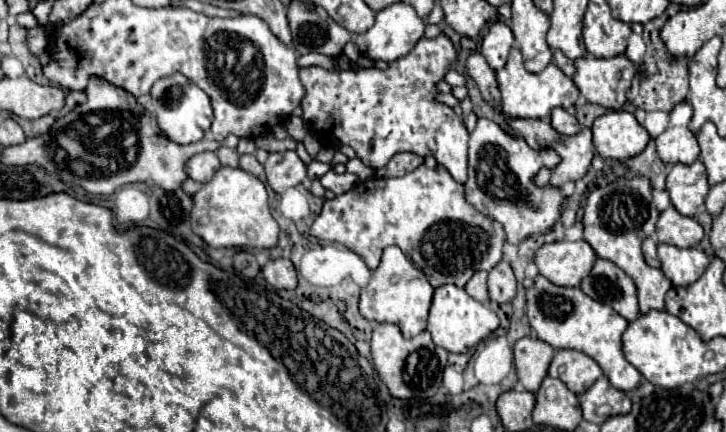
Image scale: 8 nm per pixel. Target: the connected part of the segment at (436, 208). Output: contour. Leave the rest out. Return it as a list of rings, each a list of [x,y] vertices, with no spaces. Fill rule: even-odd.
[[[420,165],[404,177],[378,177],[356,183],[354,189],[332,201],[324,201],[310,235],[342,243],[358,253],[370,269],[380,265],[386,247],[398,245],[428,277],[434,289],[448,283],[464,287],[476,271],[490,271],[502,259],[502,247],[506,243],[504,229],[466,203],[464,185],[456,183],[442,165],[438,169]]]

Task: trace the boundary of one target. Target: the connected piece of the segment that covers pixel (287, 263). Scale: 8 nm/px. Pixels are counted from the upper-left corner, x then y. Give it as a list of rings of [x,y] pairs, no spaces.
[[[290,259],[268,261],[262,267],[262,275],[276,289],[296,289],[296,285],[298,285],[298,275],[296,275],[296,269]]]

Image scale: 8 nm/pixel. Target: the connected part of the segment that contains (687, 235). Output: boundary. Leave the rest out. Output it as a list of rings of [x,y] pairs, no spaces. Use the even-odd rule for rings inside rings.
[[[668,207],[664,213],[660,213],[660,219],[656,223],[656,235],[658,243],[686,249],[700,243],[700,239],[704,237],[704,229],[694,217],[684,217],[674,207]]]

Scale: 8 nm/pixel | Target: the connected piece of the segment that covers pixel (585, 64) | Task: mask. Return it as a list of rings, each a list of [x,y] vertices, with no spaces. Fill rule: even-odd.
[[[622,55],[612,59],[582,57],[574,61],[574,67],[576,73],[572,81],[586,101],[614,111],[622,109],[632,77],[638,75],[638,65]]]

